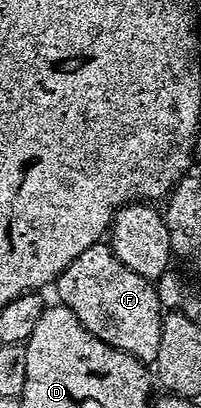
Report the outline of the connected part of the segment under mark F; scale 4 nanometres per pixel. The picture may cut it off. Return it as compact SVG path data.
M107 242L95 243L86 249L86 253L78 253L78 257L74 257L74 261L70 261L66 270L56 278L54 290L60 298L57 300L70 308L74 317L78 317L78 321L82 321L84 328L94 333L94 337L106 341L106 345L114 349L122 349L122 353L130 353L145 365L155 364L158 344L162 342L162 321L166 314L165 308L160 306L155 282L134 273L134 269L126 269Z

